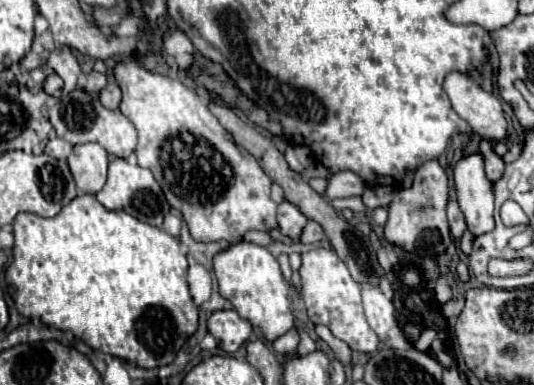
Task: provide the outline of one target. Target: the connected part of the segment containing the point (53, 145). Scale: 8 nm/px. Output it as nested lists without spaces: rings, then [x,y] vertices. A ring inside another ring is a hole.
[[[53,136],[53,138],[47,142],[47,146],[45,146],[45,154],[53,156],[53,158],[57,158],[57,160],[67,158],[71,152],[73,152],[73,146],[71,146],[67,140],[57,138],[57,136]]]

